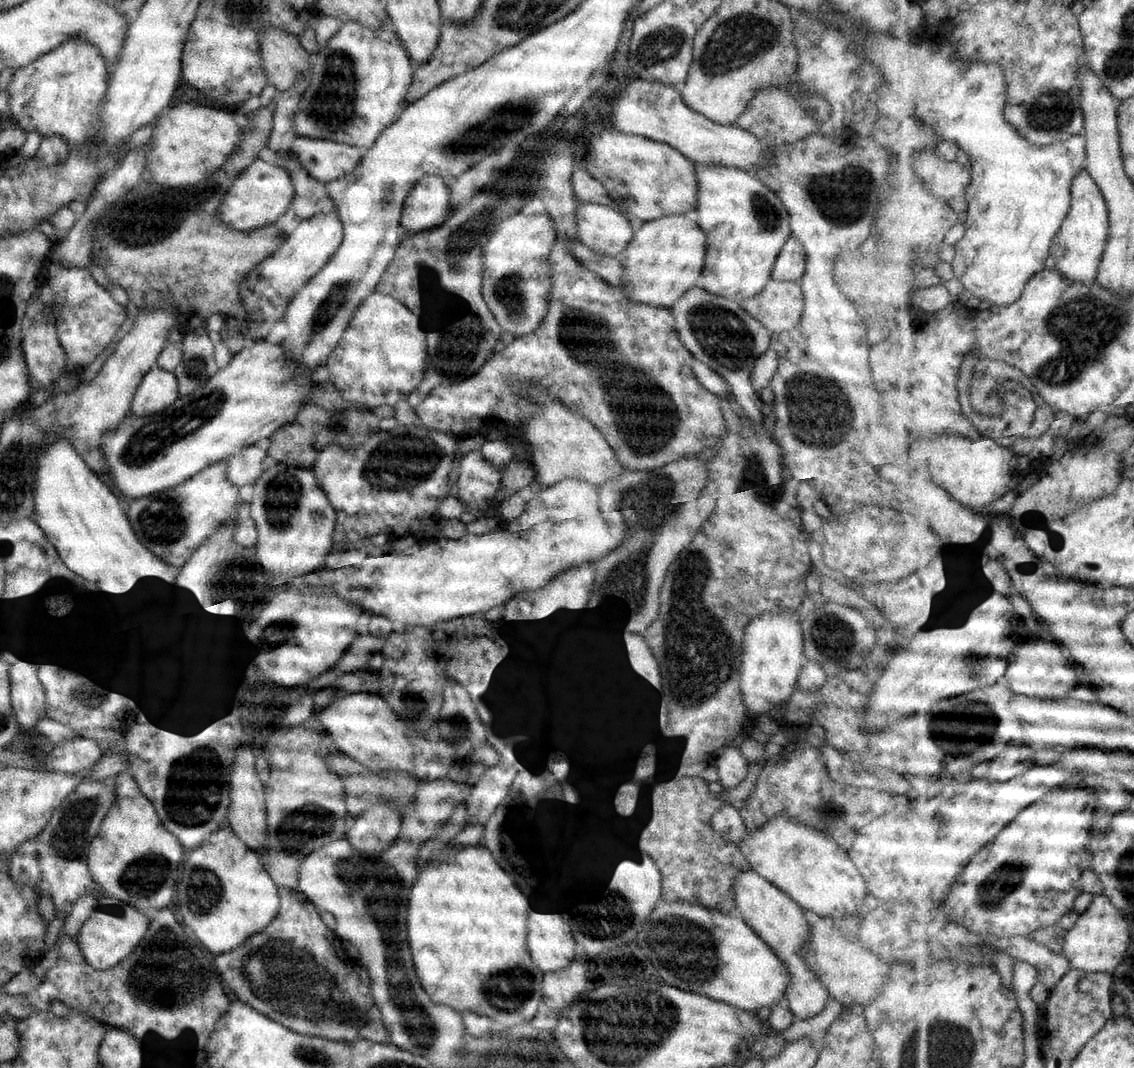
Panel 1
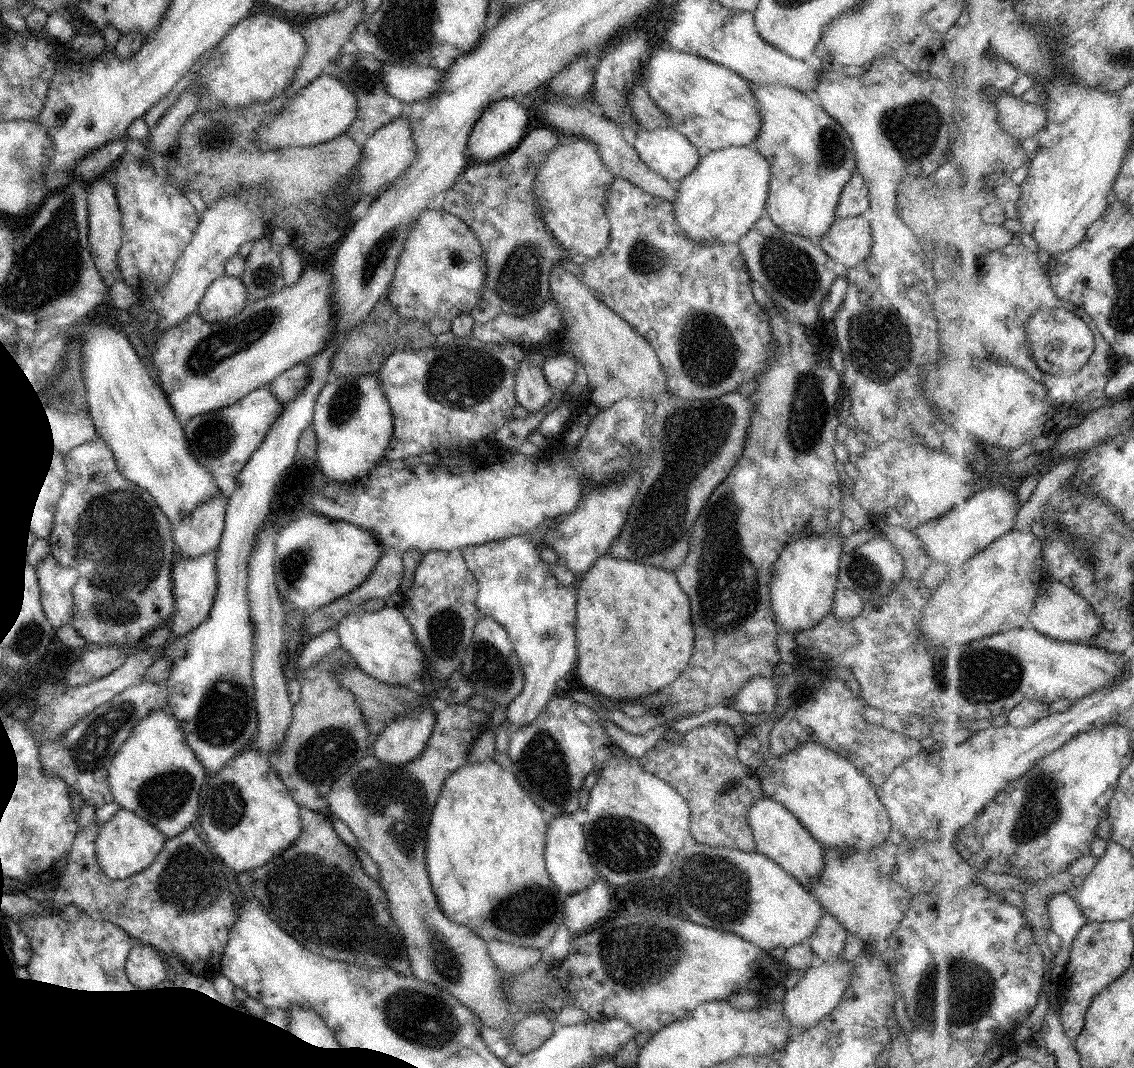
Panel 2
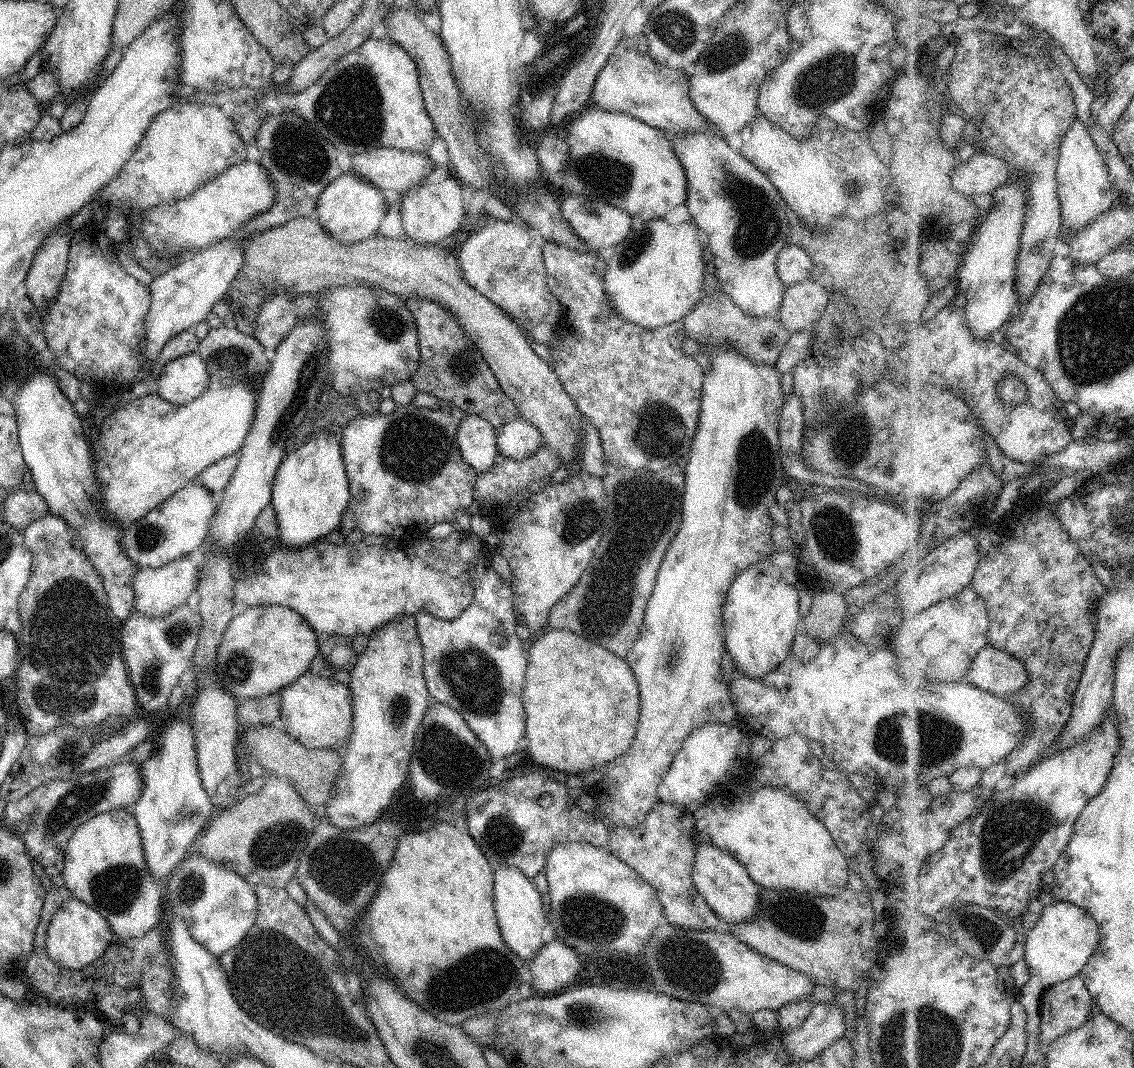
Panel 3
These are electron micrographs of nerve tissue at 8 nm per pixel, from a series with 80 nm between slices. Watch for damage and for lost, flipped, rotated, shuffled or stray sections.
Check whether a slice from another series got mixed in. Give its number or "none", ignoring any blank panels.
none

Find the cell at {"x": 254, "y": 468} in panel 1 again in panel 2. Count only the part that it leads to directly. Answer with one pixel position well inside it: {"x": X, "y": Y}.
{"x": 286, "y": 385}

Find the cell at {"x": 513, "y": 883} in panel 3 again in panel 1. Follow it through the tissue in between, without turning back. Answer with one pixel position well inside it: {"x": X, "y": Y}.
{"x": 551, "y": 946}

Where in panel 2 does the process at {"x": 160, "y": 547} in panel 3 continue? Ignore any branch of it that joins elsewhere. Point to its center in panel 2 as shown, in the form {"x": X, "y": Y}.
{"x": 222, "y": 440}

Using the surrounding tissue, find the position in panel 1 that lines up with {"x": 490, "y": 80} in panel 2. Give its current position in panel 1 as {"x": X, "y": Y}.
{"x": 418, "y": 159}

